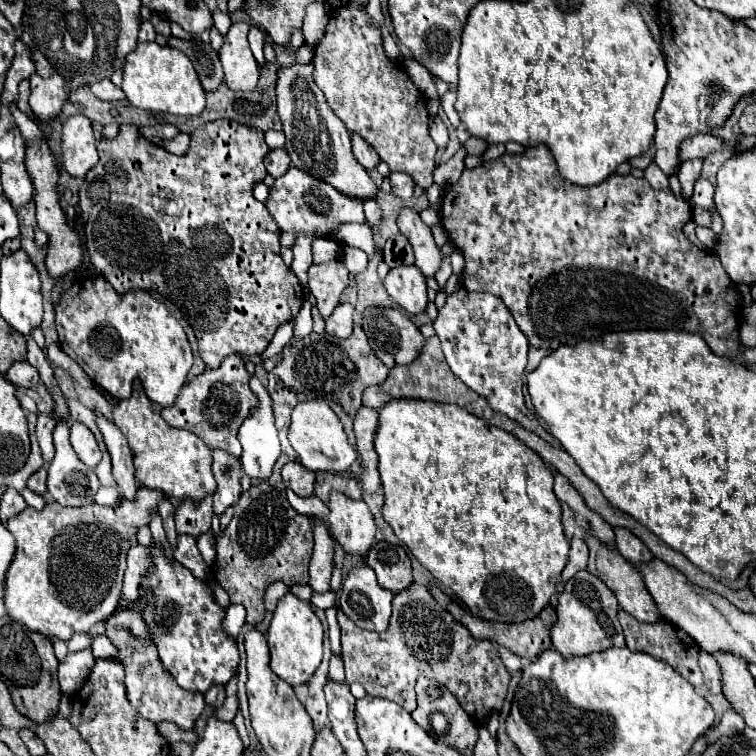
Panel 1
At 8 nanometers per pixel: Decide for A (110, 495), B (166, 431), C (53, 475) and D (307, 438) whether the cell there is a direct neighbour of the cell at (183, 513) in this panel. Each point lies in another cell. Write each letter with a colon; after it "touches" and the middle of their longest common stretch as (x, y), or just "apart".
A: apart
B: touches (193, 501)
C: apart
D: apart

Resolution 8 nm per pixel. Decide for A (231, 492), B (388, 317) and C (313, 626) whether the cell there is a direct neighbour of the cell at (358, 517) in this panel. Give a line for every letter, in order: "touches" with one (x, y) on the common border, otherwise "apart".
A: apart
B: apart
C: apart

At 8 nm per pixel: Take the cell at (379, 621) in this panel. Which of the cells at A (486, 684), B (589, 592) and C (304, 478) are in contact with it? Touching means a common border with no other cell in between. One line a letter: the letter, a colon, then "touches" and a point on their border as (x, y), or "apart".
A: touches (363, 627)
B: apart
C: apart

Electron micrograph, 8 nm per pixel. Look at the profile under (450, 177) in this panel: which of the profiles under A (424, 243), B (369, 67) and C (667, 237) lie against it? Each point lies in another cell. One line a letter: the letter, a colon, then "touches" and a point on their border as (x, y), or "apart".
A: apart
B: touches (432, 173)
C: touches (458, 179)

